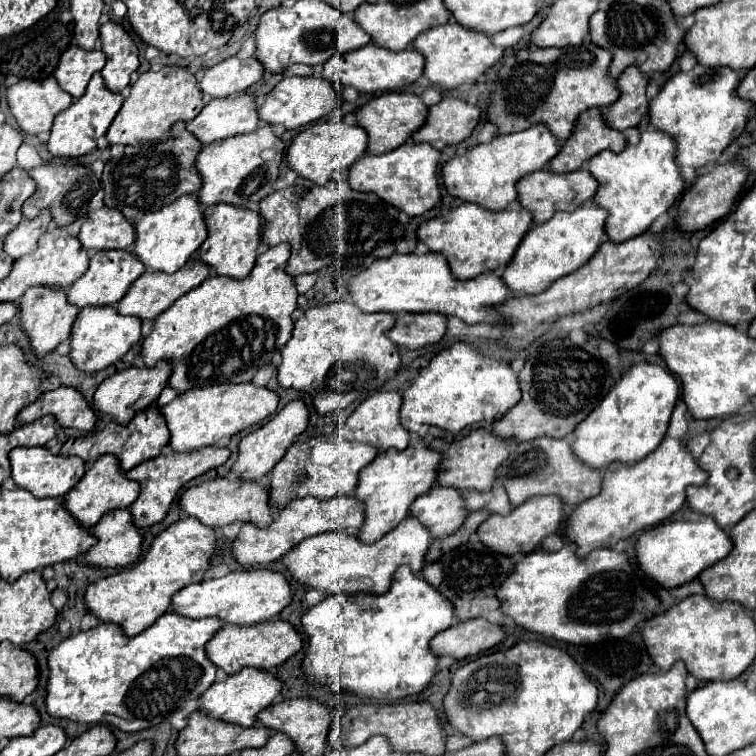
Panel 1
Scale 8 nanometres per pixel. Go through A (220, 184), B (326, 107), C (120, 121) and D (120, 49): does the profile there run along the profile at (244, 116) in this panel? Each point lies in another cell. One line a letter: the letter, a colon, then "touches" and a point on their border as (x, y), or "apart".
A: touches (230, 137)
B: touches (257, 113)
C: touches (197, 112)
D: apart

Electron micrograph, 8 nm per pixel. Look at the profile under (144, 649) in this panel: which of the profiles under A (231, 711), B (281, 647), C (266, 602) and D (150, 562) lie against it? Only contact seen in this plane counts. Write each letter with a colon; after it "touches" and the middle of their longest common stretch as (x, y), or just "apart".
A: touches (206, 690)
B: touches (205, 648)
C: touches (196, 618)
D: touches (139, 632)

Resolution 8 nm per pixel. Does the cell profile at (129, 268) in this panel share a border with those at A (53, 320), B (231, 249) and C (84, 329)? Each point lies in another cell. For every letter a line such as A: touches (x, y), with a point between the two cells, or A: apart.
A: touches (70, 302)
B: apart
C: touches (97, 306)

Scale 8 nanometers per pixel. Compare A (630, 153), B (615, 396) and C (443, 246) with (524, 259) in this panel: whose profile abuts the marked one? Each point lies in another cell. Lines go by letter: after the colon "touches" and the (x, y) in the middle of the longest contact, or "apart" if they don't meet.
A: touches (607, 216)
B: apart
C: touches (517, 246)

